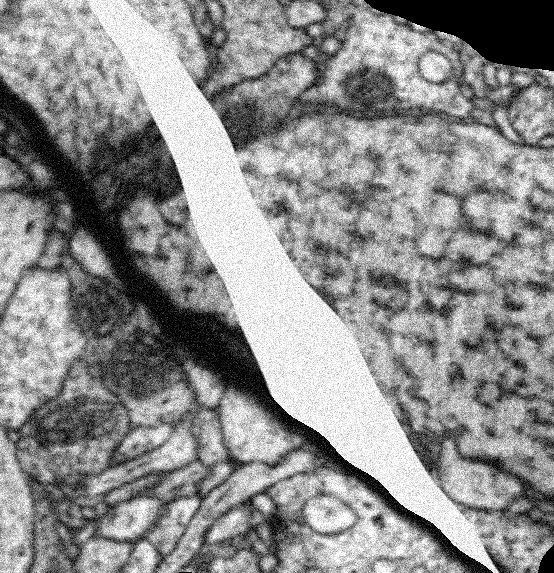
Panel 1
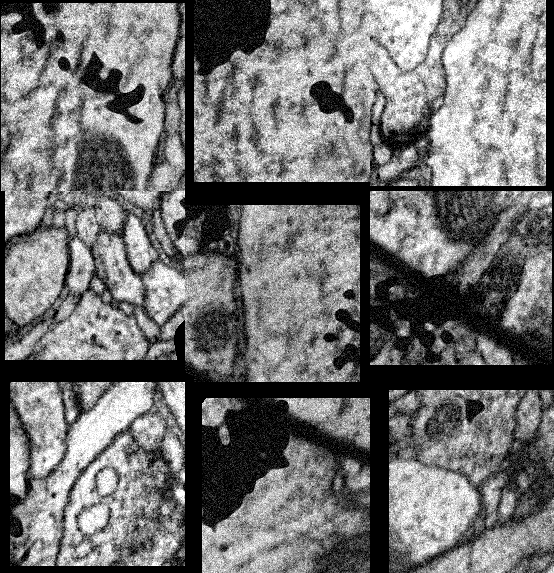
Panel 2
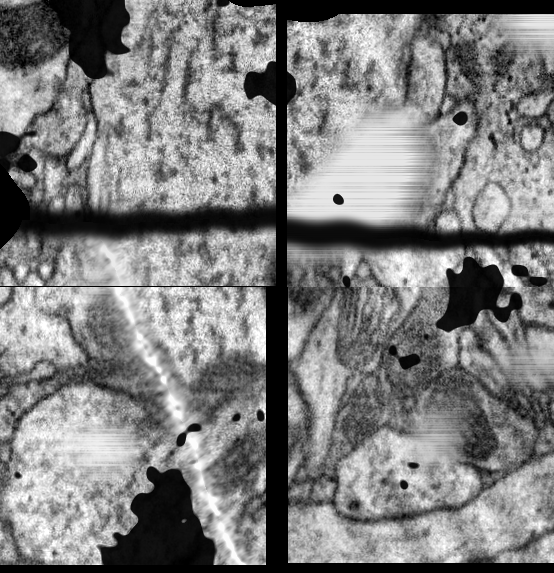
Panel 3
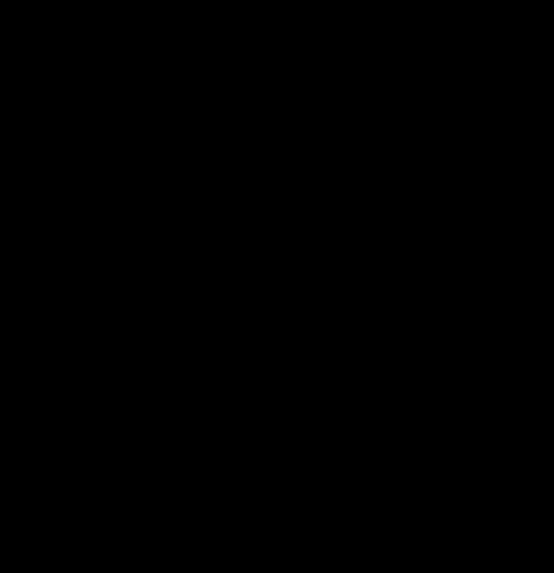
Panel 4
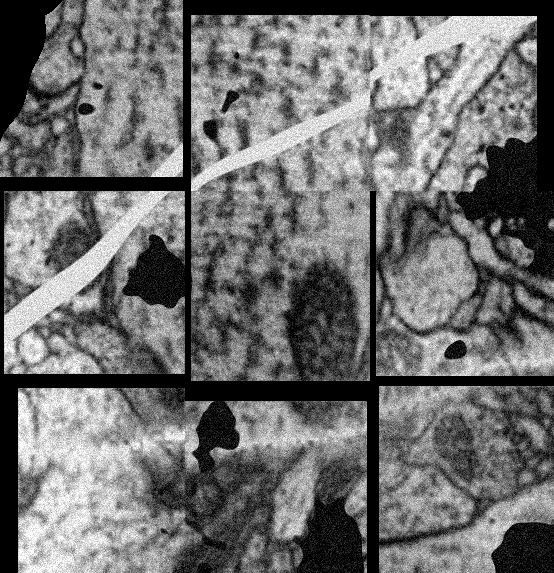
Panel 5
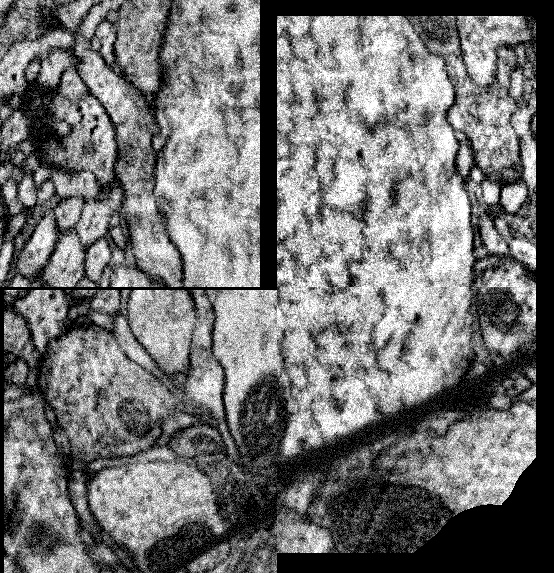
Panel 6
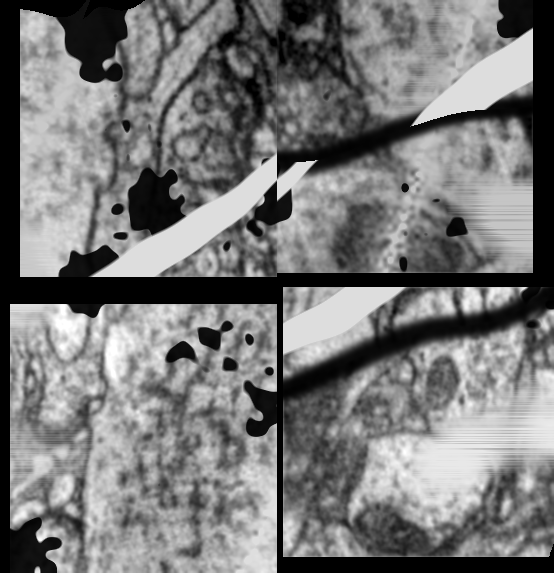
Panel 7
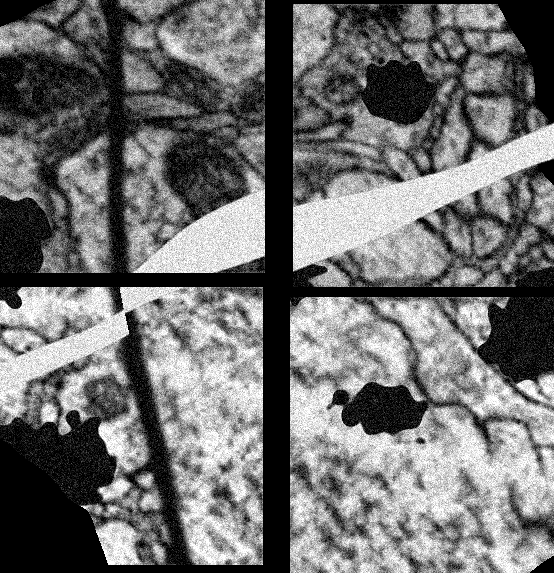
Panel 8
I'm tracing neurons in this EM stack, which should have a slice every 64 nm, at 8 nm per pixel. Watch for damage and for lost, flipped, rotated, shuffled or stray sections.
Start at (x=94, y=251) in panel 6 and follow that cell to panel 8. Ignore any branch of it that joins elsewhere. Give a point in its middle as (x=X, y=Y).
(x=406, y=171)

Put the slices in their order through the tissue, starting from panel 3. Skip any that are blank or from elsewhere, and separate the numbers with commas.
3, 1, 5, 8, 2, 7, 6

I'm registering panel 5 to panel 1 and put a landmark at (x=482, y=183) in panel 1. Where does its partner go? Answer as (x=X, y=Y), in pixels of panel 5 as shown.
(x=130, y=95)

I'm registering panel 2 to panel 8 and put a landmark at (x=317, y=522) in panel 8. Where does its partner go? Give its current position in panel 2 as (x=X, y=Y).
(x=205, y=81)

